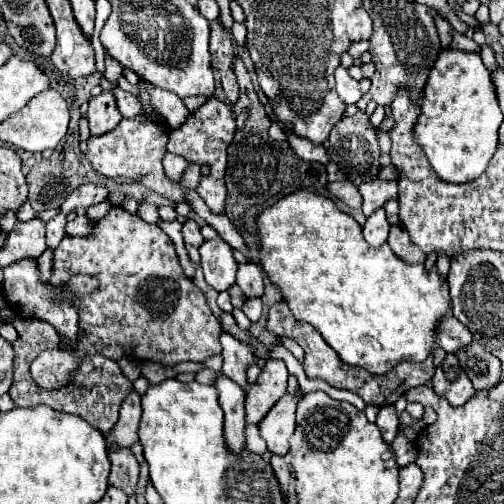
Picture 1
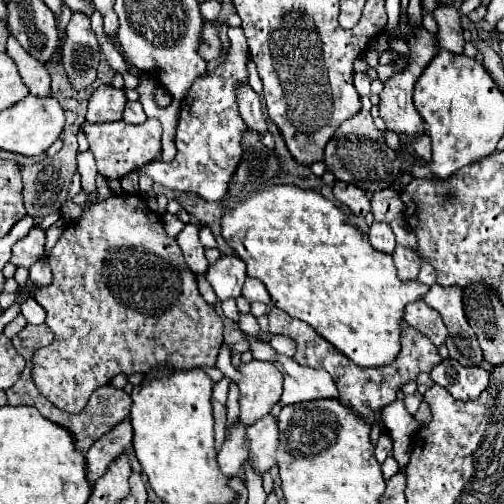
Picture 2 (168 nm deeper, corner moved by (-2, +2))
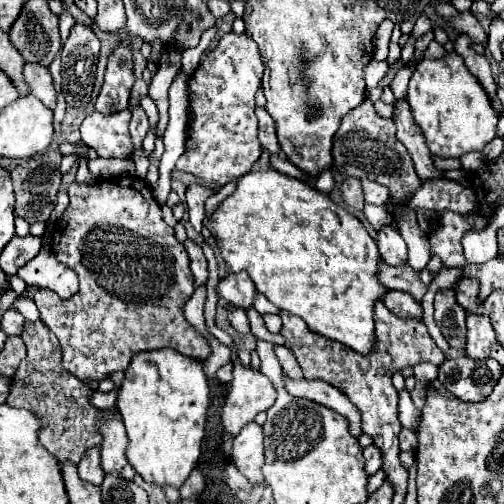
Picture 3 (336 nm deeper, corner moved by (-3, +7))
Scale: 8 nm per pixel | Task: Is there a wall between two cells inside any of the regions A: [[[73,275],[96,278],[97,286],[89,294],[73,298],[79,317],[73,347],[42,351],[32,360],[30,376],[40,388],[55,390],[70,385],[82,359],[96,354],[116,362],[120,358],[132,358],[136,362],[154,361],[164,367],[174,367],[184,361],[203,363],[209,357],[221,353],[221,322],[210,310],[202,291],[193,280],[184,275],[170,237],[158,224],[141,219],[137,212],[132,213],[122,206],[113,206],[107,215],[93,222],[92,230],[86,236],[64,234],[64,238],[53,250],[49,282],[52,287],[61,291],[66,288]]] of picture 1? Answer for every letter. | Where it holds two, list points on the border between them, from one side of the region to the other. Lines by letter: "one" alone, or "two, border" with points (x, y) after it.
A: one

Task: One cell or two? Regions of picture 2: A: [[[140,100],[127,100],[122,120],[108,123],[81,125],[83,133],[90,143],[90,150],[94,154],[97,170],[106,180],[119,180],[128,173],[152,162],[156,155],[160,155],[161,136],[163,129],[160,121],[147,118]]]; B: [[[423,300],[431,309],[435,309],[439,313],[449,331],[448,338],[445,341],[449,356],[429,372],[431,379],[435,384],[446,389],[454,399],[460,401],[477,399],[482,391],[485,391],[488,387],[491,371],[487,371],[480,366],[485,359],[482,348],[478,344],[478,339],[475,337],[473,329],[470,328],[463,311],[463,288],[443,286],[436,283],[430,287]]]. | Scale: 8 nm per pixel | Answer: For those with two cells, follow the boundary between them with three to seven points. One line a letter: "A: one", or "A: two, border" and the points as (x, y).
A: two, border (146, 117), (138, 124), (122, 120)
B: two, border (449, 356), (465, 366), (480, 366)

